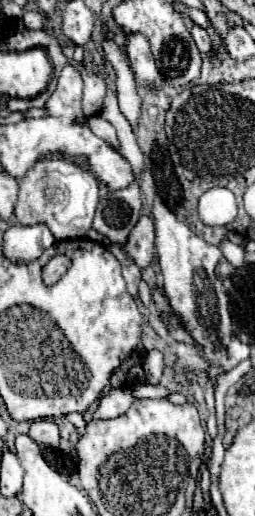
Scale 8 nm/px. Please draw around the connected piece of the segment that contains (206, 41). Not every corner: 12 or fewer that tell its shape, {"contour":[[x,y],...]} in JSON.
{"contour":[[194,26],[190,34],[202,56],[208,56],[212,46],[206,30]]}

